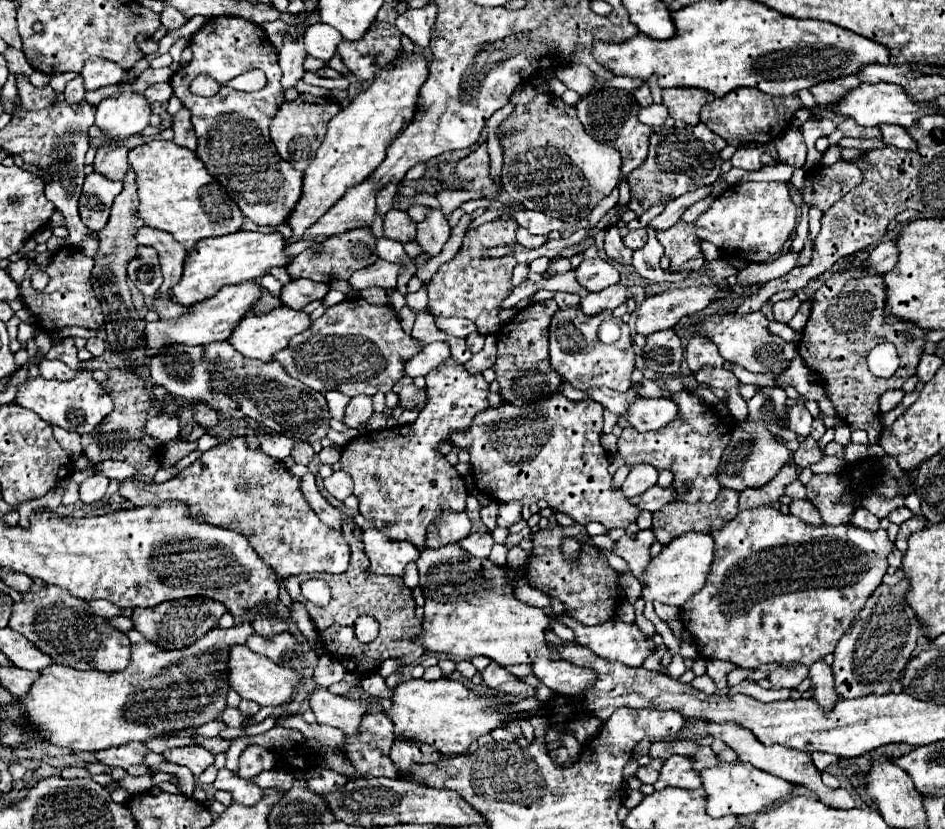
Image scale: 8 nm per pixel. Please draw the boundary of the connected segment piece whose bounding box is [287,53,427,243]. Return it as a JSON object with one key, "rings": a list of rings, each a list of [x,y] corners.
{"rings":[[[401,53],[393,69],[377,73],[377,79],[369,85],[369,89],[359,93],[349,107],[333,117],[315,159],[303,173],[301,197],[293,207],[291,215],[287,217],[287,225],[293,229],[293,235],[291,239],[287,239],[287,243],[299,241],[305,229],[309,229],[319,217],[323,217],[323,213],[331,205],[335,205],[349,187],[365,181],[365,177],[369,177],[381,165],[391,141],[411,123],[415,115],[419,87],[425,83],[425,79],[425,57],[417,53],[409,57],[407,53]]]}

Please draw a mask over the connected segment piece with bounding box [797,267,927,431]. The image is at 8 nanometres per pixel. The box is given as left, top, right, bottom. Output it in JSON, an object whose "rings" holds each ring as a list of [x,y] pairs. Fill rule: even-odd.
{"rings":[[[851,267],[833,273],[817,291],[811,305],[811,317],[805,325],[799,341],[799,355],[807,367],[819,373],[819,383],[825,387],[837,415],[851,431],[881,427],[879,397],[889,389],[901,389],[901,385],[915,375],[919,359],[923,355],[925,333],[913,323],[885,317],[885,285],[881,275],[867,275],[867,269]],[[879,343],[893,343],[899,353],[899,369],[889,377],[875,377],[867,367],[867,353]]]}

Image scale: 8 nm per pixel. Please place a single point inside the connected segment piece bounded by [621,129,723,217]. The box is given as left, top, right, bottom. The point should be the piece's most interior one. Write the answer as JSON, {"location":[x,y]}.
{"location":[678,162]}

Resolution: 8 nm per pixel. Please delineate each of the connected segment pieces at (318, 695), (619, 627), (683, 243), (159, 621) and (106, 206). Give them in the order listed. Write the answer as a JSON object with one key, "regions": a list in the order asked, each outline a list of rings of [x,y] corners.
{"regions":[[[[315,689],[309,697],[309,705],[317,717],[317,723],[337,727],[347,735],[359,731],[359,721],[369,709],[369,703],[365,701],[333,695],[327,689]]],[[[563,615],[561,621],[569,629],[573,629],[575,643],[585,645],[591,651],[595,651],[597,643],[597,655],[601,653],[599,657],[609,661],[619,661],[629,667],[641,667],[645,659],[655,651],[655,645],[635,623],[629,625],[623,621],[605,621],[597,627],[585,627],[569,615]]],[[[675,223],[671,229],[657,233],[659,243],[669,257],[669,271],[689,271],[691,267],[703,267],[705,257],[699,247],[699,237],[695,237],[693,223]]],[[[187,597],[183,601],[159,603],[157,607],[151,607],[151,609],[135,609],[131,619],[135,623],[135,629],[141,631],[155,645],[159,645],[163,649],[181,649],[181,647],[195,643],[209,629],[213,629],[225,611],[227,611],[227,607],[219,601],[215,603],[205,597]]],[[[93,171],[85,177],[83,191],[79,197],[79,215],[89,229],[103,229],[109,221],[113,199],[121,191],[121,181],[111,181],[101,173]]]]}

